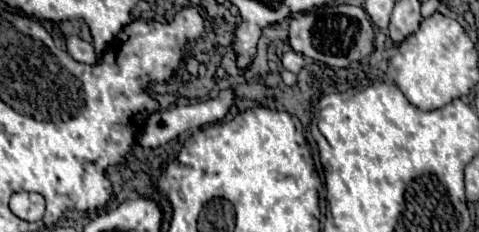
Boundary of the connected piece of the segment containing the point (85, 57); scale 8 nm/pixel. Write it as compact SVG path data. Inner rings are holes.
M68 37L66 47L68 47L70 57L76 59L78 63L86 63L86 65L94 65L94 63L96 63L94 49L92 49L92 45L86 43L84 39L80 39L80 37Z

